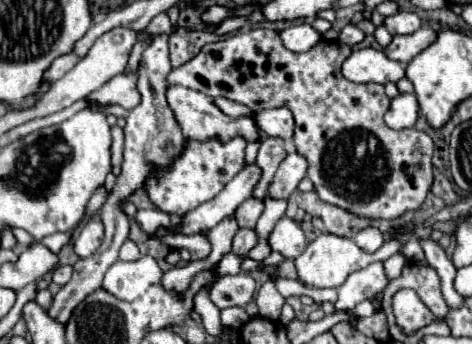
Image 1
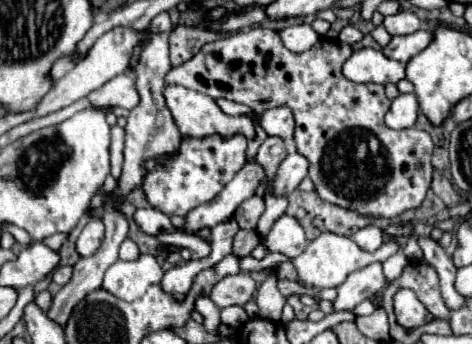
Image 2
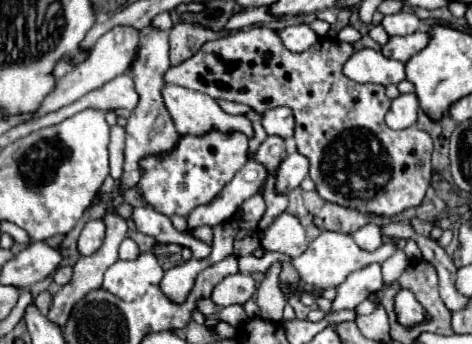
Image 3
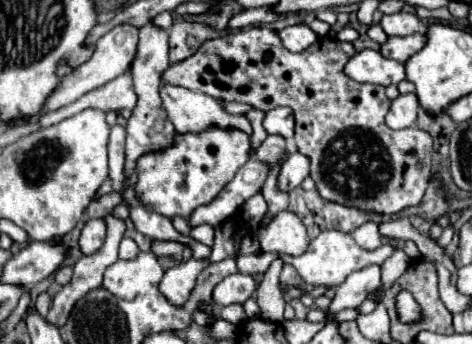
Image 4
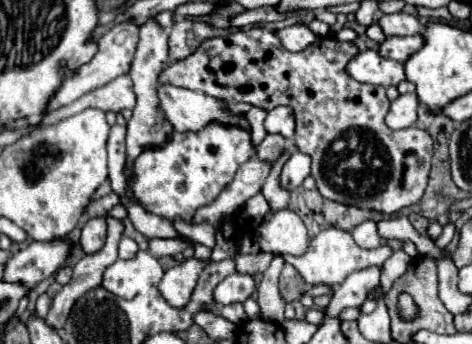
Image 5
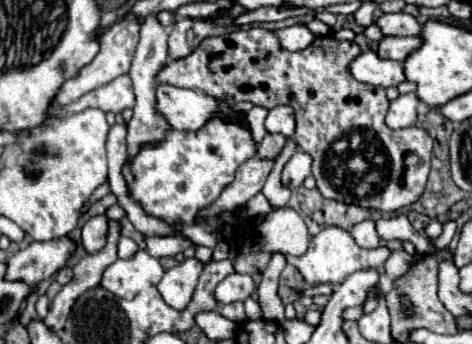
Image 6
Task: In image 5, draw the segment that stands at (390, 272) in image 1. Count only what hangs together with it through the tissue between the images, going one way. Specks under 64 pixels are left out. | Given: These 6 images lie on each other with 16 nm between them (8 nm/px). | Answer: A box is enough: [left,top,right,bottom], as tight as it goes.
[380,250,410,292]

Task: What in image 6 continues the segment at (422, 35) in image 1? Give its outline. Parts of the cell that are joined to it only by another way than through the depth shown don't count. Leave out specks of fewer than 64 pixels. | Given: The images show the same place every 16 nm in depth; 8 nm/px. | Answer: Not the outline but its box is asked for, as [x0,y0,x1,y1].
[378,36,420,62]

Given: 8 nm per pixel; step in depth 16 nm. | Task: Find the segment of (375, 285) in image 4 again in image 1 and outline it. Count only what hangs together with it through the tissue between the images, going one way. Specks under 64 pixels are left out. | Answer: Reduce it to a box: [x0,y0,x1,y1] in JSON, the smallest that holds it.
[334,262,388,310]

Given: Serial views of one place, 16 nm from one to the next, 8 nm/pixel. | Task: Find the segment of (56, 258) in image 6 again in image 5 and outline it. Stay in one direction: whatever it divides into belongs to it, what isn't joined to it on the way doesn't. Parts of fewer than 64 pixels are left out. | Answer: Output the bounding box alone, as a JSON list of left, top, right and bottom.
[4,238,72,286]

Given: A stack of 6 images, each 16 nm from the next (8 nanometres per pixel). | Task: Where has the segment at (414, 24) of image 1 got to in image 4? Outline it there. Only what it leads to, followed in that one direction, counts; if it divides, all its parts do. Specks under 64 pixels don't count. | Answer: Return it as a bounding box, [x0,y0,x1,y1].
[380,12,420,36]

